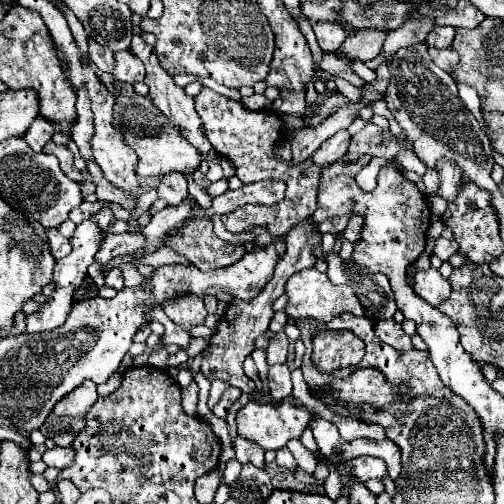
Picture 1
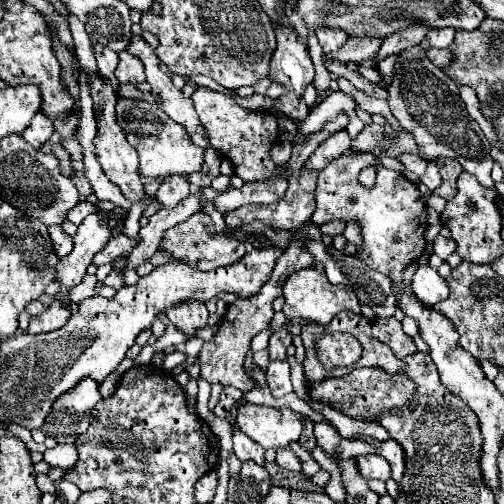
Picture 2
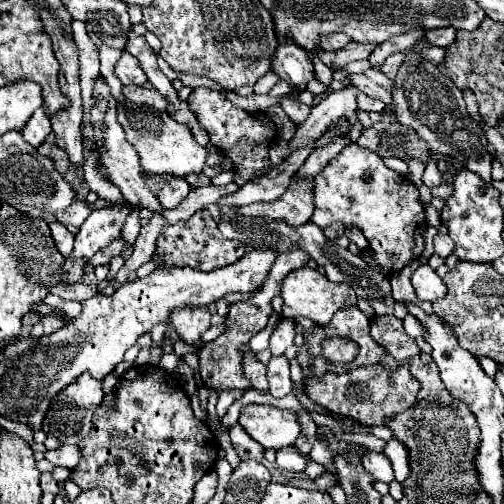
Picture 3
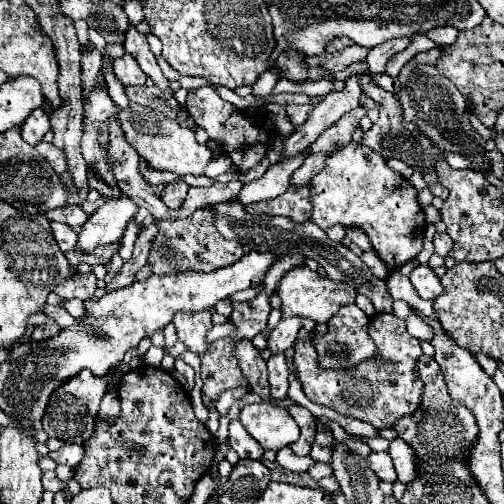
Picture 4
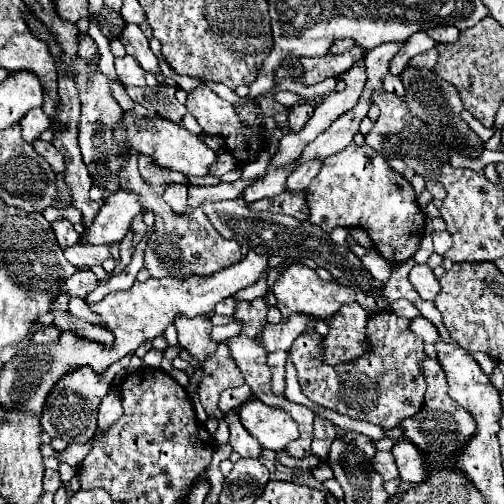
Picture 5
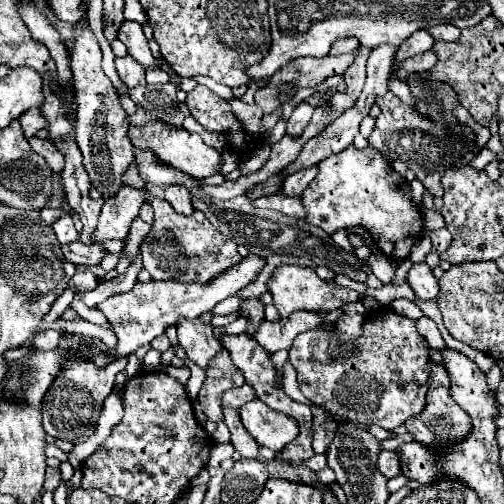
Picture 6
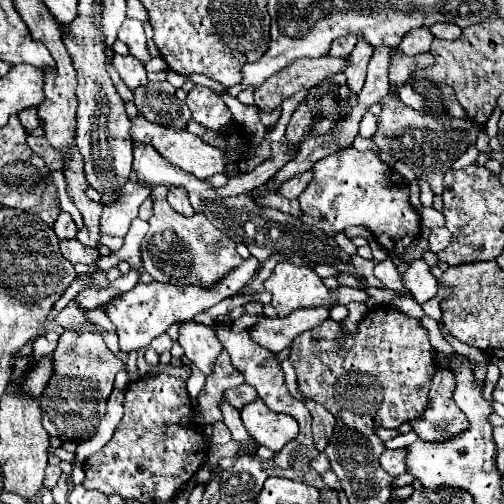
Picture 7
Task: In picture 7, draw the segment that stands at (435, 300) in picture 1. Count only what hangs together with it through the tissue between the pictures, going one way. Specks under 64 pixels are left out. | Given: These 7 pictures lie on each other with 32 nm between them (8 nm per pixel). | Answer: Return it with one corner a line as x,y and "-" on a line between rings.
422,258
408,262
408,270
404,272
402,280
420,304
428,302
438,292
438,280
430,274
430,266

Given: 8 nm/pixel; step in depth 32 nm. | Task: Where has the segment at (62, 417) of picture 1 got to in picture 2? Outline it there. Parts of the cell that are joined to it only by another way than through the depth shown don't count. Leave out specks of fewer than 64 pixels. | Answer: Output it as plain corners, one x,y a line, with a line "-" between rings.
86,376
52,404
40,430
56,438
58,444
76,444
76,440
88,432
92,410
100,400
100,384

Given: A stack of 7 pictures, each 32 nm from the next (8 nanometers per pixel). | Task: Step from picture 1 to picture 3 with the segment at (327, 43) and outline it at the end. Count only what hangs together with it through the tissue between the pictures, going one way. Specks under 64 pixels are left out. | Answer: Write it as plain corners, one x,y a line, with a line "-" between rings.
340,34
340,36
324,36
322,48
328,50
328,52
334,52
334,50
340,50
342,46
346,46
348,42
350,42
350,40
348,40
348,36
344,36
344,34

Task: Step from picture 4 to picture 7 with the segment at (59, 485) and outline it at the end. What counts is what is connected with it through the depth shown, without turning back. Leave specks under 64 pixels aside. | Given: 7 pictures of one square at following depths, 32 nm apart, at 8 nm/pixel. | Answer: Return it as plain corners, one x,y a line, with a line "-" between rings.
48,464
46,466
46,478
44,478
44,486
50,490
50,488
54,488
54,484
58,482
58,478
60,478
60,474
62,474
62,470
60,470
60,466
52,466
52,464

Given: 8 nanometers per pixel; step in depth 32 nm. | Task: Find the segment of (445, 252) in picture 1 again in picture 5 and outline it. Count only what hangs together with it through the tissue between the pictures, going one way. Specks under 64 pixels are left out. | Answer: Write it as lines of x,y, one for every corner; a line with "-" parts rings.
448,230
432,232
432,240
434,240
434,252
436,254
444,254
452,246
452,236

